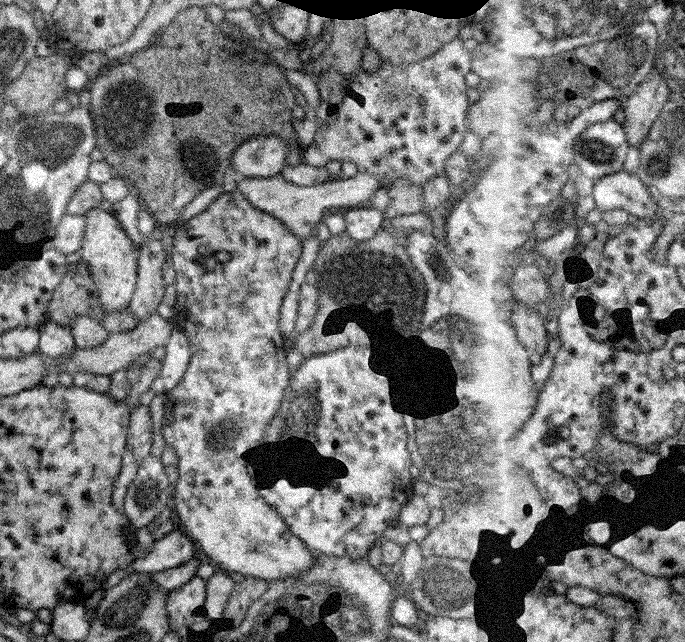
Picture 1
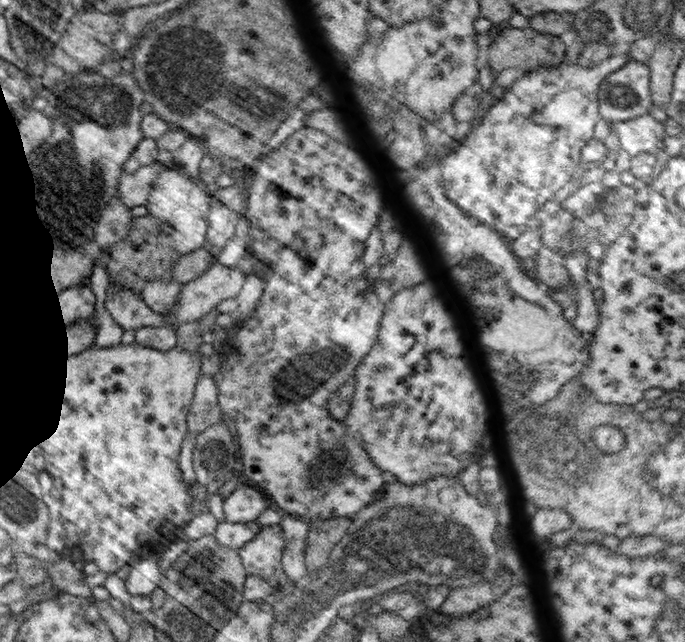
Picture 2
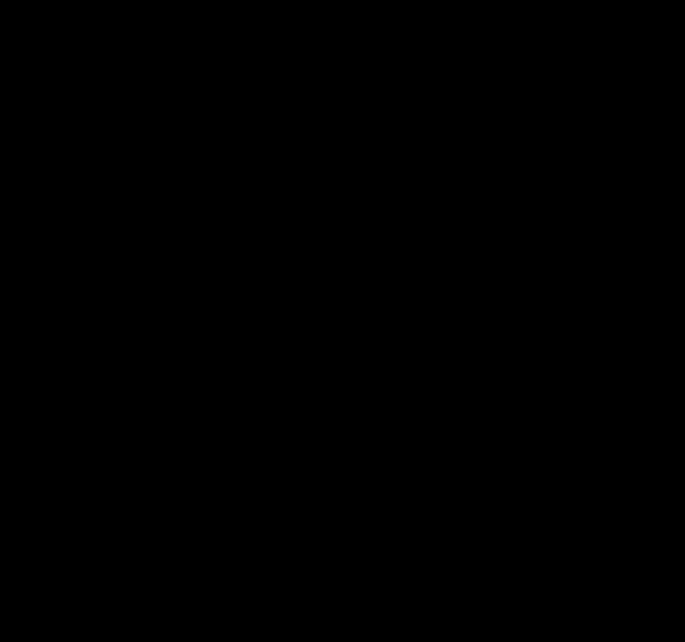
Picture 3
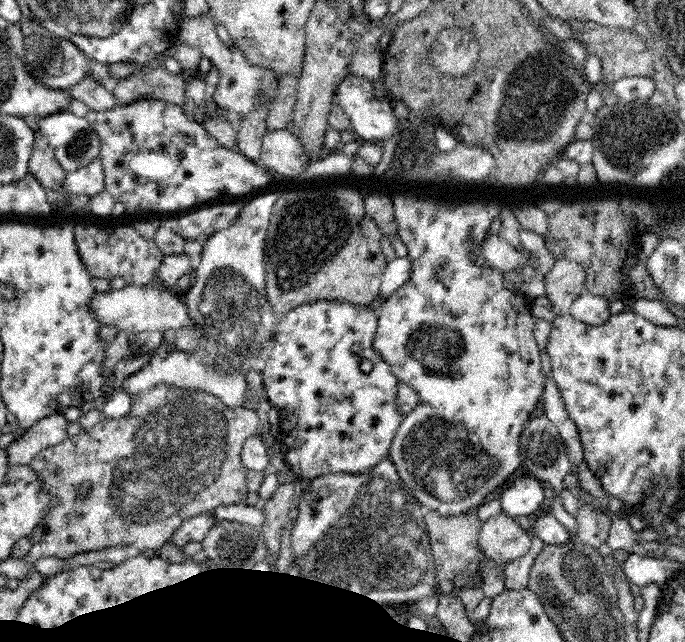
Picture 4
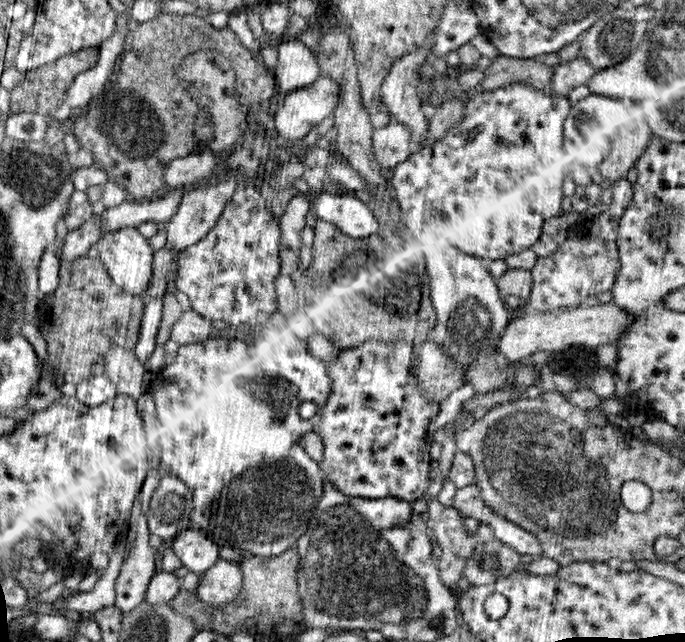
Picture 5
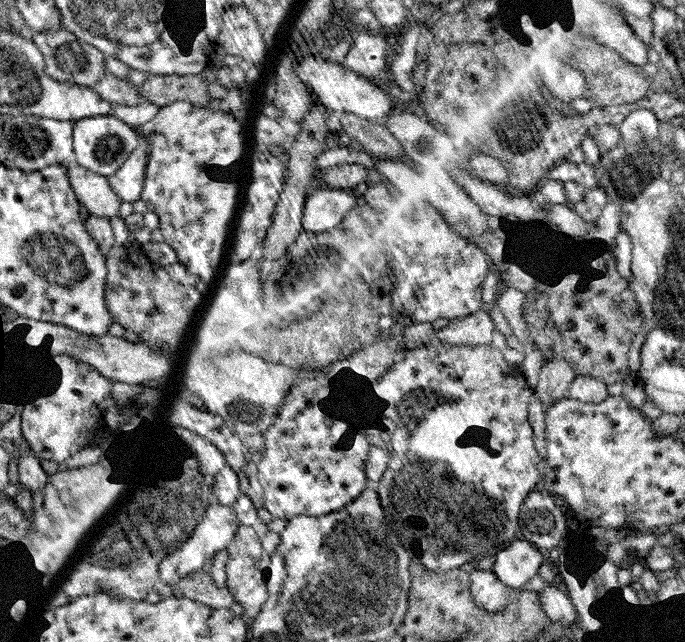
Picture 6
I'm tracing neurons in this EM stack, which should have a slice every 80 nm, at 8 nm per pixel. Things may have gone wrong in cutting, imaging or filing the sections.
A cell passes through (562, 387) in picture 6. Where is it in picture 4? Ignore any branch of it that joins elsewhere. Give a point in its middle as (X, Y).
(565, 281)

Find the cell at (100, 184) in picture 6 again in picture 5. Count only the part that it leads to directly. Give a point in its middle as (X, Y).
(624, 152)

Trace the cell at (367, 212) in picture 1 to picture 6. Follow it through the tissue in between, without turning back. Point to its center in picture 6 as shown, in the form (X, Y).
(323, 209)

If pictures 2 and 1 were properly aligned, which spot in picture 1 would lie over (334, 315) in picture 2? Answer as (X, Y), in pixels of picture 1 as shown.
(255, 377)

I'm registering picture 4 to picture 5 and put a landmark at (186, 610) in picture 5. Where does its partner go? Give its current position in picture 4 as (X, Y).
(542, 561)

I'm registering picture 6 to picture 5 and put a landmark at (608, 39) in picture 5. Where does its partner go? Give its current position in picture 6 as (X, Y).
(82, 61)

